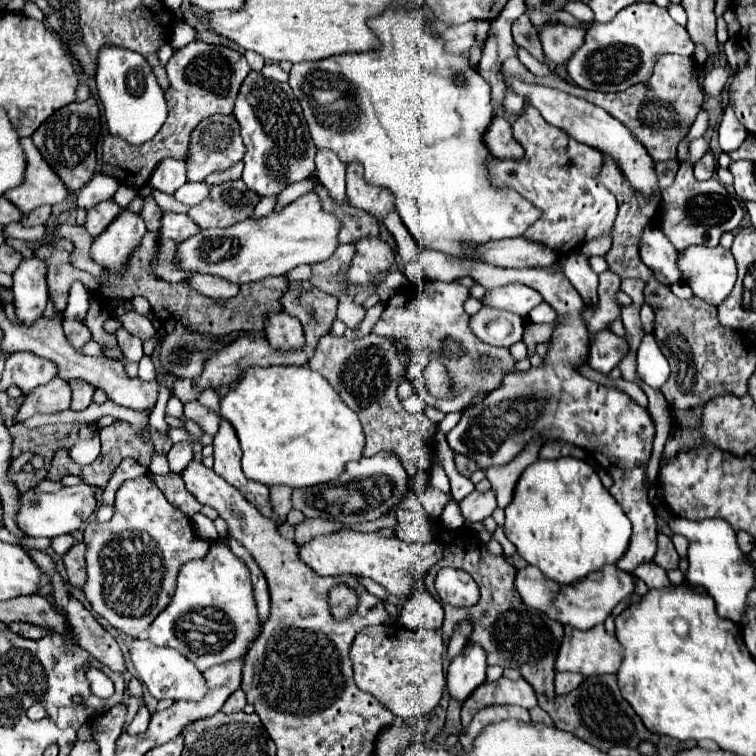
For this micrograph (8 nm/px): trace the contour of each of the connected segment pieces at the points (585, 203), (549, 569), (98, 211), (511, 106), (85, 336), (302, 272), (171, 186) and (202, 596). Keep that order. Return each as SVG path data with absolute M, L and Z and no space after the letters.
M526 105L524 113L512 123L512 135L516 143L524 147L524 157L490 157L488 175L492 185L498 189L514 189L542 211L542 217L530 225L522 237L566 255L588 241L610 235L618 209L614 195L608 189L602 189L596 181L596 173L602 165L602 153L578 143L554 125L548 125L532 105Z
M538 459L536 463L528 465L526 471L520 475L516 489L514 489L514 499L512 503L504 509L505 523L504 531L508 541L516 547L518 555L528 563L538 567L544 577L568 585L574 583L588 573L600 571L606 565L616 565L620 557L628 551L630 545L630 535L632 535L632 525L616 499L608 493L608 489L602 485L600 477L596 471L580 459Z
M110 199L110 201L102 201L98 205L94 205L92 209L88 209L86 215L86 223L84 227L88 229L88 233L92 237L98 237L102 233L102 229L108 227L108 223L120 213L120 207Z
M506 91L506 99L504 99L504 109L510 113L520 113L524 109L524 99L516 97L516 93Z
M63 319L62 326L70 345L76 349L76 353L82 353L82 347L84 347L88 341L92 341L90 329L88 329L86 325L82 325L82 323L66 321L66 319Z
M300 265L300 267L292 269L292 271L288 271L284 275L284 279L288 279L288 281L306 281L308 273L310 273L310 265Z
M174 157L162 159L150 177L150 185L168 195L172 195L184 183L186 183L186 161Z
M214 521L220 539L212 543L210 553L200 561L188 561L178 573L178 587L170 605L152 621L146 635L152 645L178 649L200 671L228 663L240 655L246 655L248 643L256 639L260 623L256 617L256 605L252 601L252 585L248 569L236 561L228 547L226 521Z

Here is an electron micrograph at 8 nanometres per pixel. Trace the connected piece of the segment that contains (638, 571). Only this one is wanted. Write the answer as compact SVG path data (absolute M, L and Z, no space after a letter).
M648 561L648 563L644 563L644 565L638 565L636 569L634 569L634 575L636 577L640 577L650 589L652 587L664 587L664 585L672 585L670 581L668 581L668 577L666 577L666 571L660 567L660 565L656 565L654 561Z

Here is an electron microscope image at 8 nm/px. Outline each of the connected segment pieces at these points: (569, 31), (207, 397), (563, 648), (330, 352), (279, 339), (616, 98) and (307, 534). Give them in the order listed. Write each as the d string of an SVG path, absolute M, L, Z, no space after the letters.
M546 23L540 29L540 41L544 47L544 53L550 61L558 65L566 65L568 57L578 49L584 41L584 29L582 27L568 27L564 23Z
M212 387L204 389L204 391L198 395L198 403L204 405L204 407L208 407L210 411L214 411L218 417L220 417L220 401L222 401L222 397L220 397L218 391L212 389Z
M596 625L588 631L564 627L564 641L558 649L554 667L556 667L556 671L572 671L572 673L580 673L584 677L590 677L590 675L616 673L620 667L620 661L622 661L622 653L620 653L618 641L614 635L608 635L604 631L604 625Z
M326 333L320 337L308 367L318 371L336 389L340 399L360 417L366 433L364 457L380 451L396 453L410 475L410 485L422 491L428 483L428 469L432 467L432 463L426 463L426 453L434 445L436 425L424 415L410 415L396 395L396 387L406 379L406 363L408 351L394 345L388 337L368 333L364 337L348 339L346 335L338 337Z
M274 313L272 317L268 317L268 325L266 325L266 339L268 343L278 349L278 351L294 351L294 349L302 349L304 347L304 333L302 333L302 325L296 317L288 315L288 313Z
M682 55L660 57L648 83L634 85L622 93L600 93L600 91L580 89L578 85L572 85L560 77L548 77L548 79L538 77L538 81L542 85L572 93L574 97L586 99L586 101L602 107L604 111L608 111L614 119L624 123L624 127L634 135L634 139L638 143L644 145L644 149L648 151L648 155L654 161L676 159L676 147L686 137L688 127L694 123L696 115L702 109L702 101L704 101L700 81L694 75L694 61L692 61L692 57L682 57Z
M306 519L304 523L296 525L296 543L302 545L306 541L310 541L316 535L324 535L324 533L332 533L332 531L340 531L342 525L334 523L334 521L324 521L324 519Z

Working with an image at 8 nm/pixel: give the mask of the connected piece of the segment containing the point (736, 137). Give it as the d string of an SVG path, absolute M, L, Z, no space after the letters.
M730 105L724 111L724 117L720 121L718 133L720 133L720 147L722 147L722 151L734 151L734 149L738 149L744 143L746 135L748 135L746 129L738 123L738 119L736 119L736 115L734 115L734 111L732 111Z

